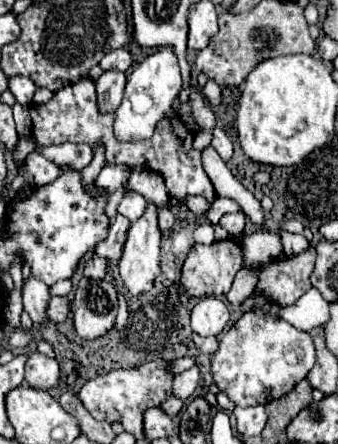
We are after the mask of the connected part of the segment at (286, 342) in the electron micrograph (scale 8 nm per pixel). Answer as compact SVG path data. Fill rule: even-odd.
M252 309L244 313L220 339L220 347L212 357L210 375L214 379L214 385L228 395L230 401L234 401L240 407L252 407L252 405L266 405L286 393L290 393L312 369L316 363L316 351L310 333L296 329L294 325L286 323L284 319L270 315L264 309Z

